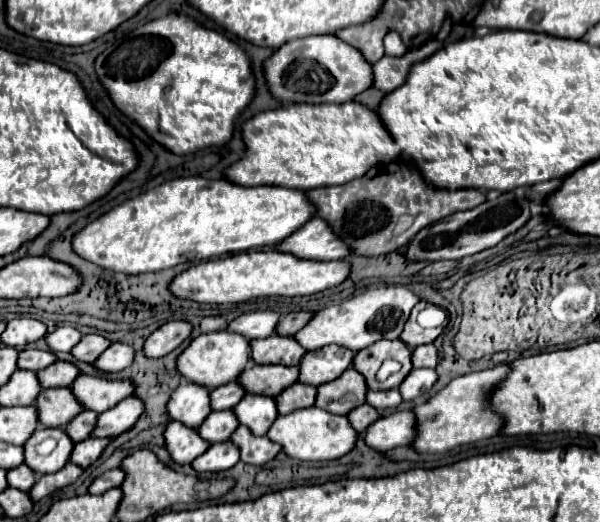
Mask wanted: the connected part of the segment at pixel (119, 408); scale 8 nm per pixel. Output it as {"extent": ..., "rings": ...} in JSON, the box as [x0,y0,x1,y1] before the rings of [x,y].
{"extent":[93,395,145,437],"rings":[[[131,395],[123,399],[113,409],[97,417],[93,437],[115,437],[129,431],[137,423],[137,419],[143,415],[143,411],[145,411],[145,405],[141,405],[139,397]]]}

